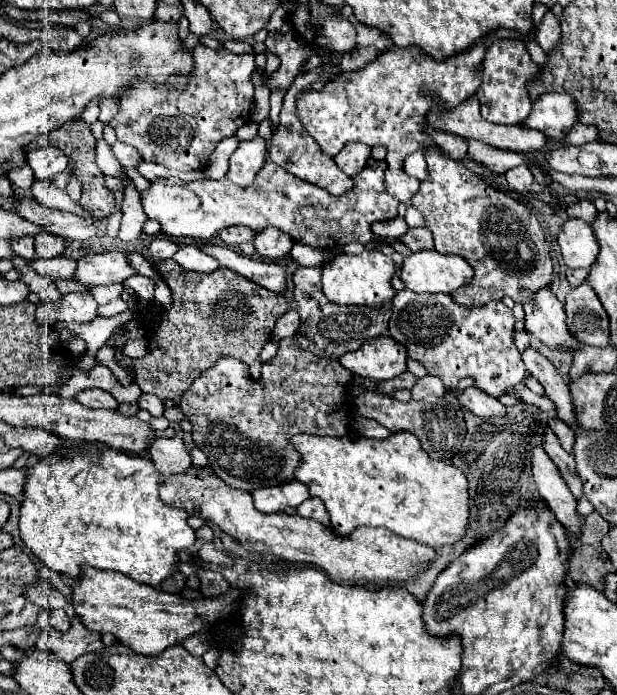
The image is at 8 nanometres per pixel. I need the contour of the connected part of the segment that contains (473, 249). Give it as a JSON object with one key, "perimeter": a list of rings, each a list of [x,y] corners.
{"perimeter":[[[426,147],[424,157],[428,163],[428,179],[422,181],[420,191],[412,197],[412,207],[416,207],[422,217],[428,221],[428,229],[434,235],[434,249],[438,253],[450,253],[460,255],[468,259],[468,263],[474,267],[474,281],[458,289],[452,297],[460,305],[484,305],[488,301],[498,301],[502,297],[512,297],[516,303],[526,303],[532,299],[532,295],[548,287],[552,279],[552,257],[550,257],[550,245],[544,237],[544,231],[538,223],[538,219],[530,213],[530,207],[518,199],[514,199],[510,193],[500,191],[486,183],[480,175],[466,169],[460,161],[446,157],[438,147]]]}

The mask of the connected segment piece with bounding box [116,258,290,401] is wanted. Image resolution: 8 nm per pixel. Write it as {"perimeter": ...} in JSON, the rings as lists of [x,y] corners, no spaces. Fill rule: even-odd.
{"perimeter":[[[172,258],[161,261],[155,269],[170,287],[172,307],[162,315],[156,315],[156,305],[152,301],[136,301],[148,353],[142,359],[130,359],[122,351],[116,353],[118,365],[134,375],[136,385],[144,393],[154,393],[162,401],[180,399],[192,381],[216,363],[218,355],[242,359],[250,367],[252,377],[258,379],[262,367],[260,351],[270,341],[276,319],[290,309],[286,297],[254,285],[230,269],[188,273]]]}

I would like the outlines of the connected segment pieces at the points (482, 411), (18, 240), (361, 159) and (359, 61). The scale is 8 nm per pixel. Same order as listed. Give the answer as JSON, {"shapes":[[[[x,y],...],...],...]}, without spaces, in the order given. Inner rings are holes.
{"shapes":[[[[468,387],[464,395],[460,395],[460,403],[478,417],[502,417],[506,407],[498,399],[478,391],[476,387]]],[[[12,237],[10,239],[12,251],[28,261],[36,259],[36,249],[34,249],[34,237]]],[[[346,143],[344,149],[334,157],[338,167],[350,177],[354,173],[360,173],[366,167],[368,159],[370,159],[370,147],[362,143]]],[[[358,47],[352,53],[344,53],[340,67],[342,71],[358,71],[364,65],[368,65],[370,61],[374,61],[380,55],[380,51],[376,47]]]]}

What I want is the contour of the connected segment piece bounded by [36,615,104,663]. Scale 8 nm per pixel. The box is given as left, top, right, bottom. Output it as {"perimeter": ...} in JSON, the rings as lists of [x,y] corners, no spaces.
{"perimeter":[[[74,615],[70,619],[70,629],[66,633],[60,633],[60,631],[50,629],[50,627],[44,629],[36,647],[42,651],[54,653],[64,663],[72,663],[82,653],[100,651],[104,647],[104,643],[102,643],[98,633],[86,631],[82,621],[78,621],[78,617]]]}

